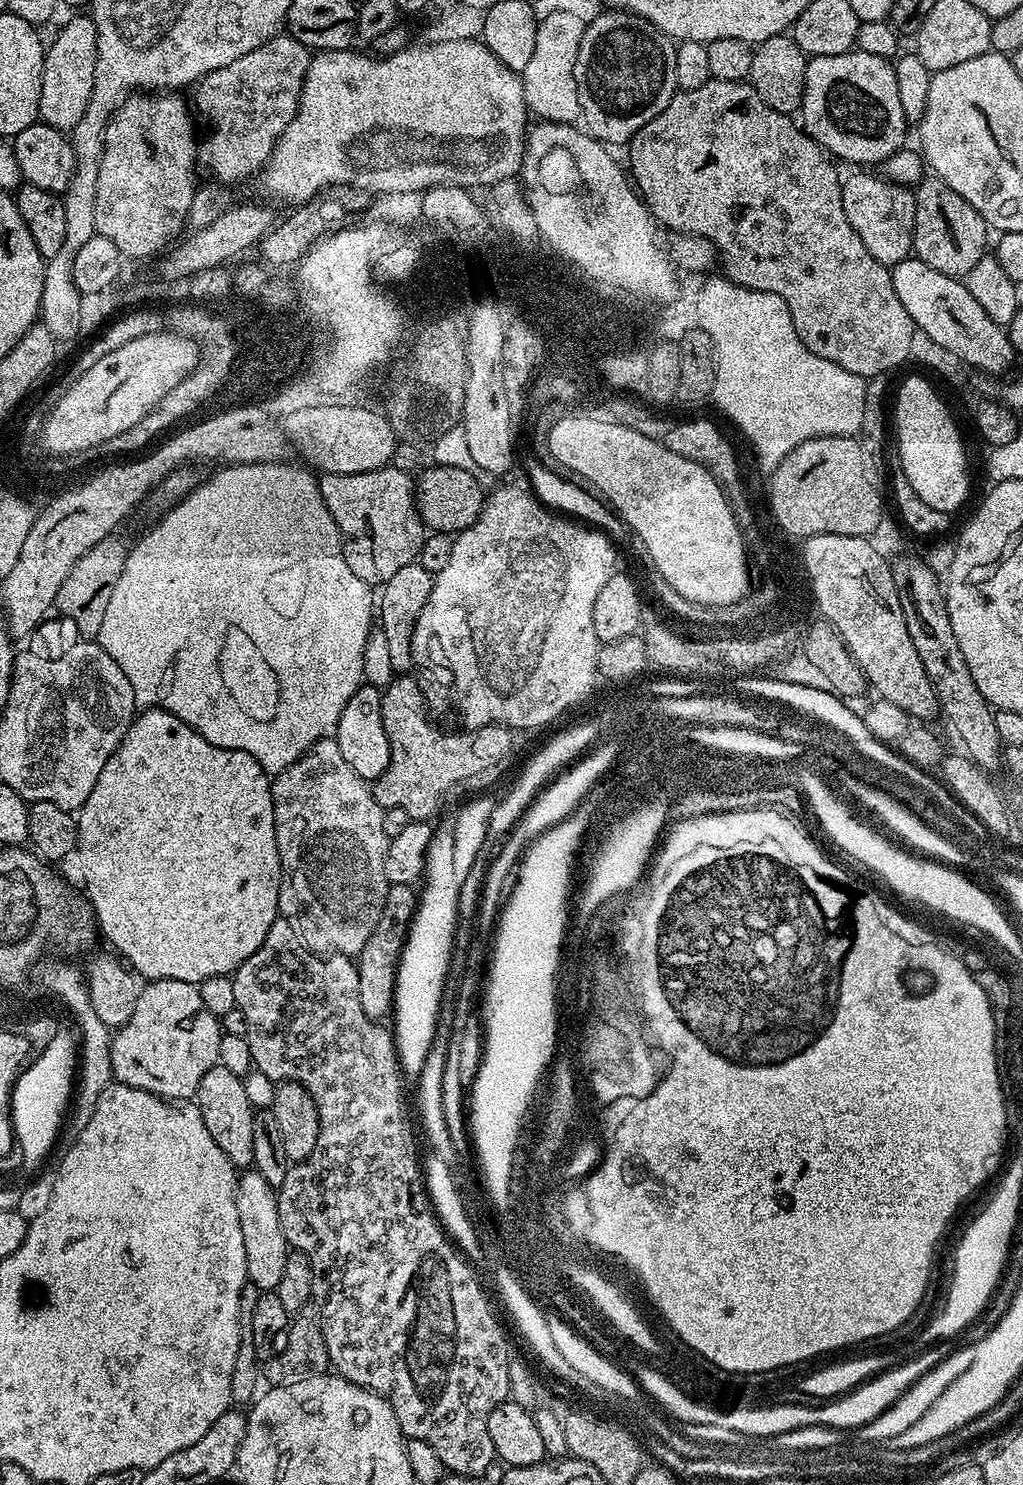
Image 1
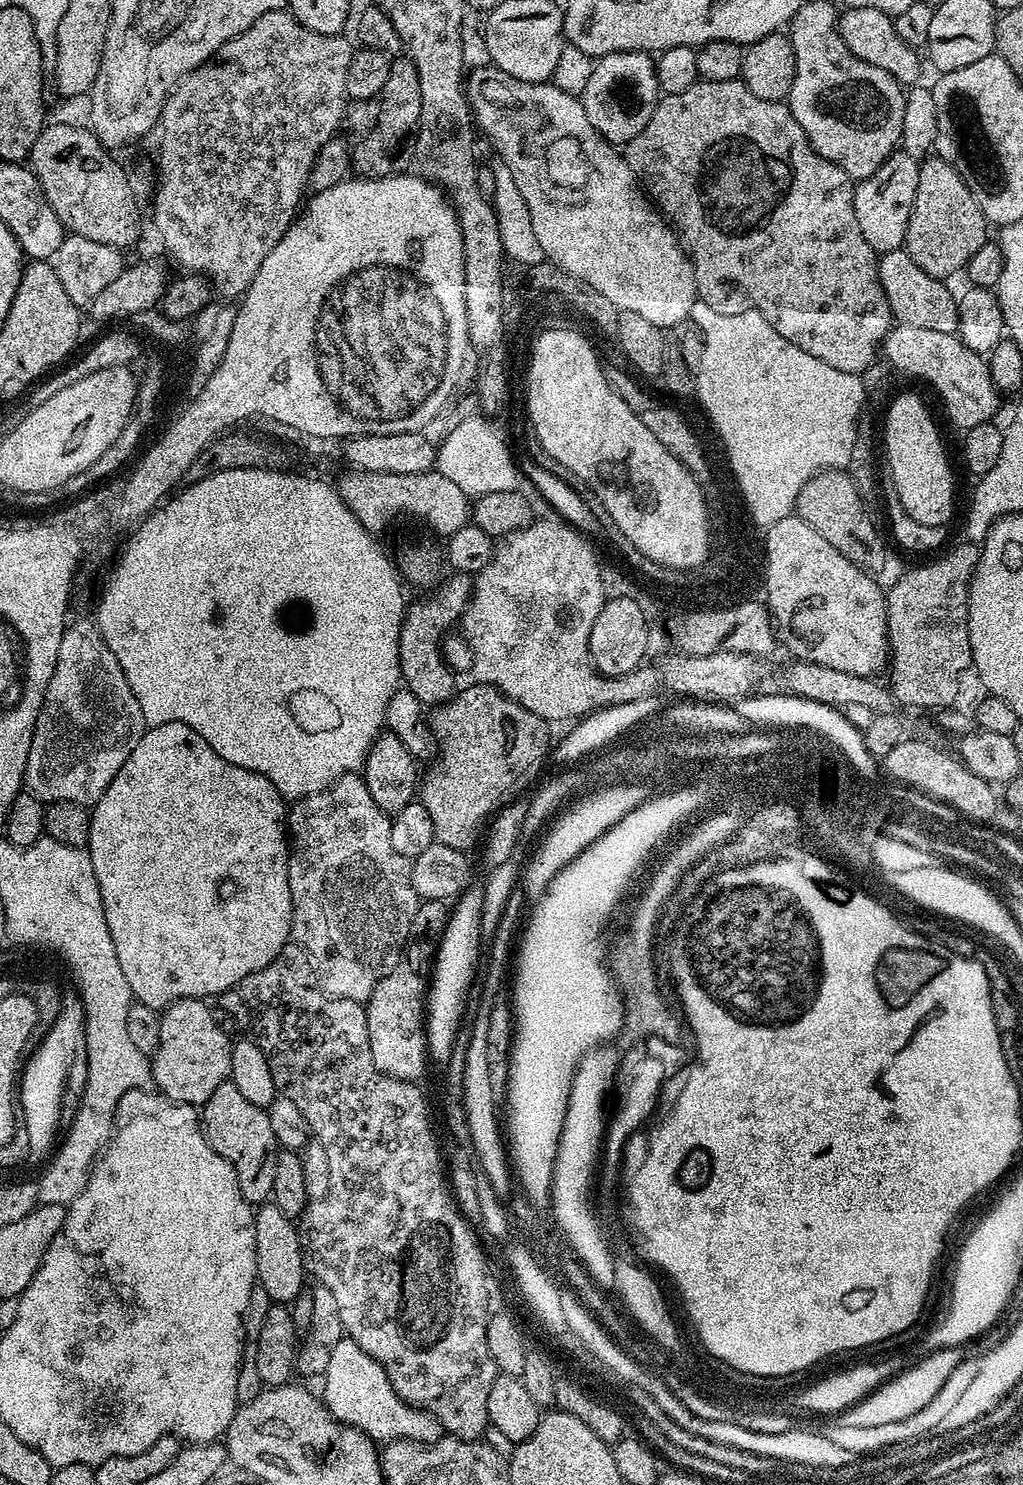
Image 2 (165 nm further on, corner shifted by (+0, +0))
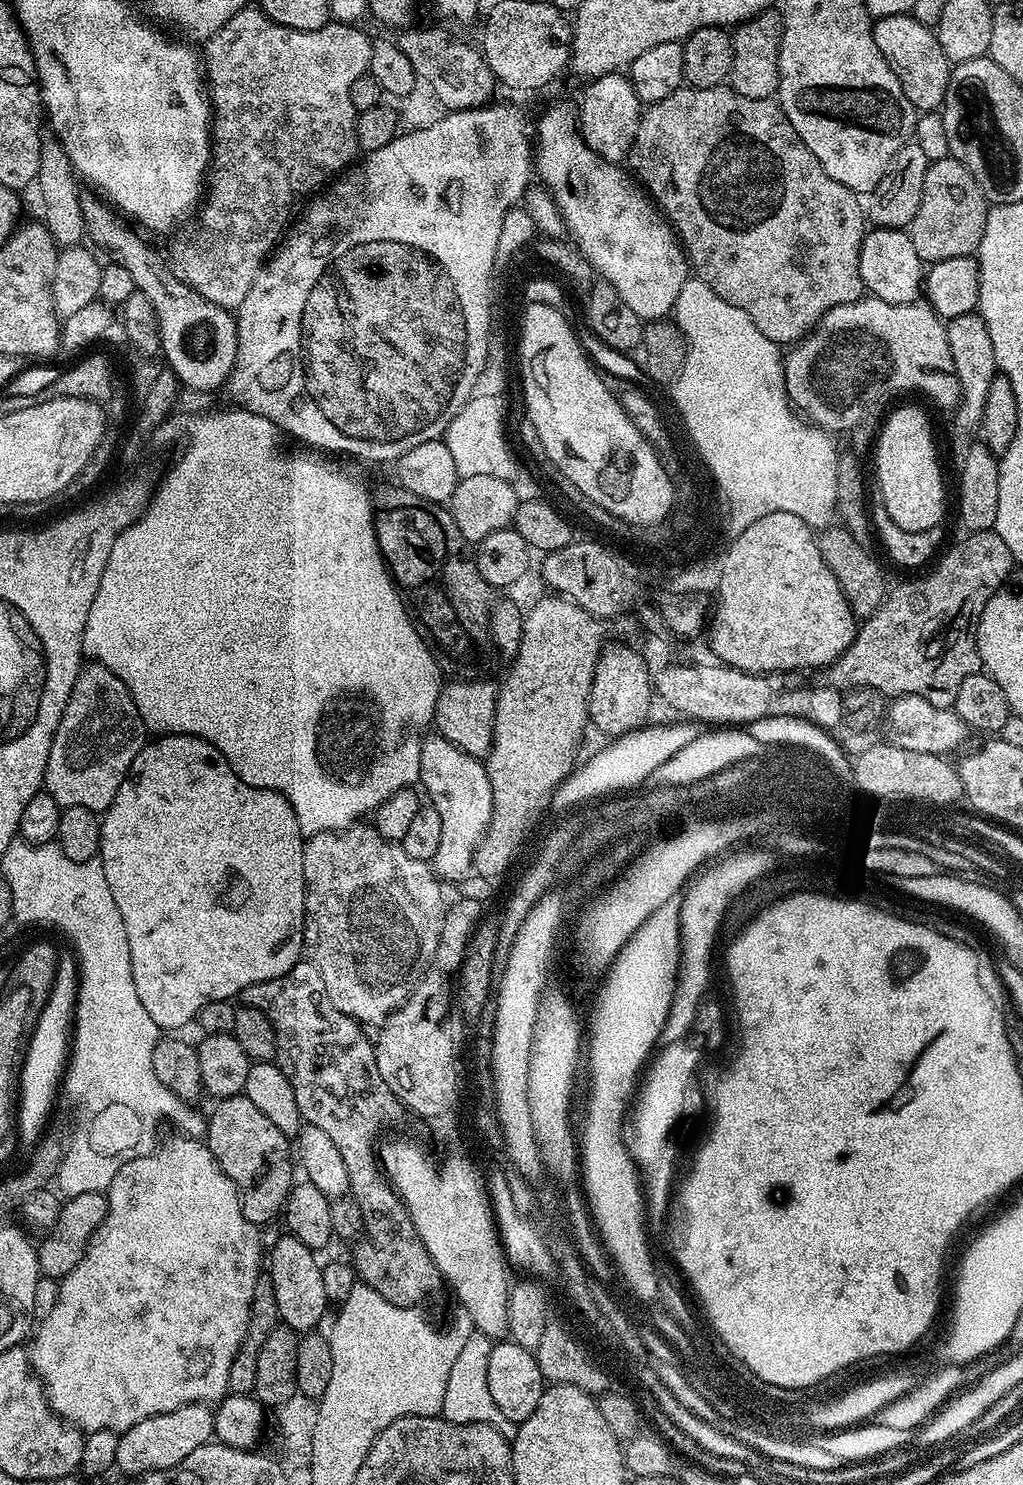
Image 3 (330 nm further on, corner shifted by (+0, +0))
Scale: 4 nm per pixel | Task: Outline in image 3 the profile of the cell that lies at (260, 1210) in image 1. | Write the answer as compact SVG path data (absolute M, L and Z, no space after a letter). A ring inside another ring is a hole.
M291 1234L281 1235L269 1252L272 1253L266 1256L266 1274L274 1282L274 1299L278 1302L283 1327L293 1328L298 1334L319 1329L320 1319L330 1308L330 1301L322 1284L322 1264L316 1261L317 1253Z

